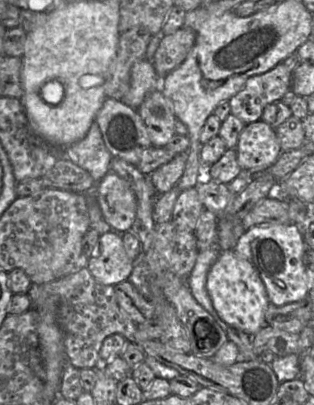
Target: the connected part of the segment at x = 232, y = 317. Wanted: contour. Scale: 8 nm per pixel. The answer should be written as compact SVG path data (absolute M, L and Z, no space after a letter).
M233 250L222 251L207 275L206 289L220 318L230 327L250 336L267 326L265 313L270 302L266 288L251 262L240 258Z

